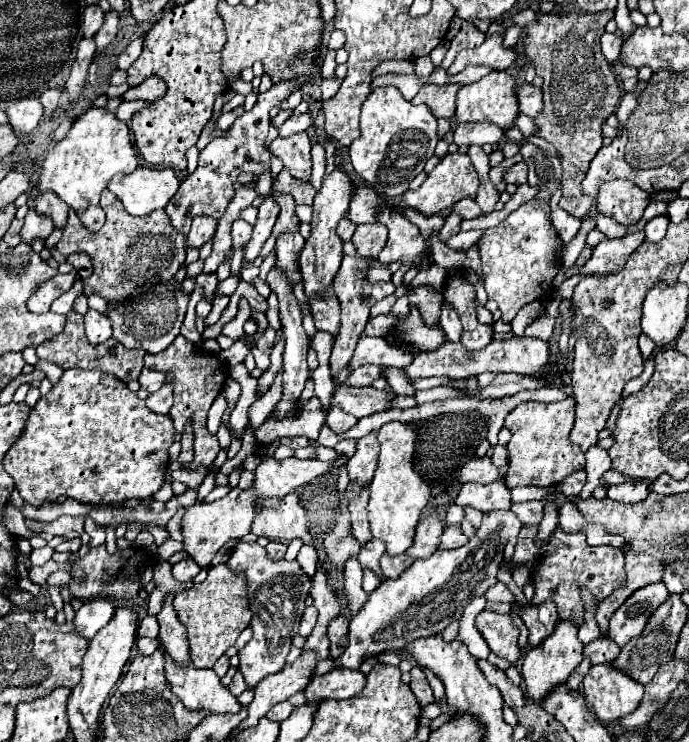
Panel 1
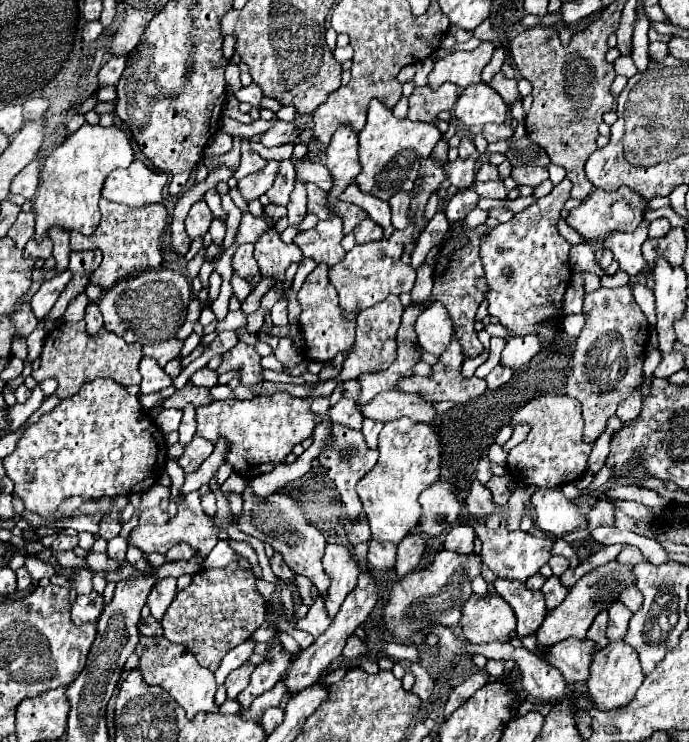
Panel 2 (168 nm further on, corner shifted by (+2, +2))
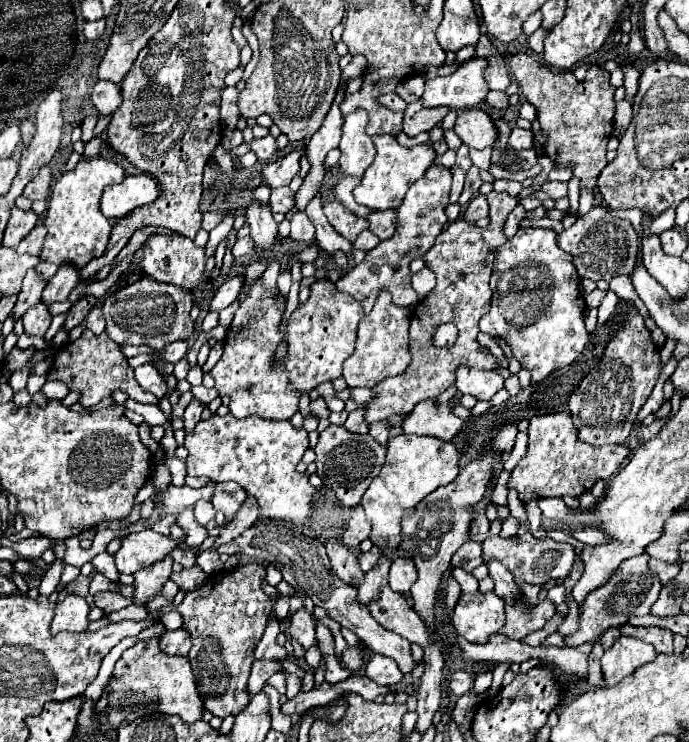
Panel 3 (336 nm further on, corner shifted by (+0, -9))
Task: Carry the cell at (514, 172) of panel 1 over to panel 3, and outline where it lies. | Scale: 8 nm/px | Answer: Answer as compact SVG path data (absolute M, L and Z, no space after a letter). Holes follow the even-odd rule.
M545 182L543 184L543 192L547 192L549 198L559 200L559 198L567 196L567 184L565 182Z

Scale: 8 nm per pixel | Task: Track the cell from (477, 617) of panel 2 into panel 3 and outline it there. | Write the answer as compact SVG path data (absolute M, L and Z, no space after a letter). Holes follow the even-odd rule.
M495 592L463 594L453 610L451 622L467 642L483 644L505 622L505 602Z

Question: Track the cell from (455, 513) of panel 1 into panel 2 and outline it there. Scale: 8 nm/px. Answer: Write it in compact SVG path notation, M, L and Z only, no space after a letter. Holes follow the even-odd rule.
M472 518L468 519L468 524L475 529L475 533L479 535L483 549L481 549L481 557L483 563L497 575L497 577L505 577L511 581L521 581L525 583L527 577L535 575L549 559L551 559L551 539L537 539L525 531L493 531L489 527L485 527L483 523L479 523Z

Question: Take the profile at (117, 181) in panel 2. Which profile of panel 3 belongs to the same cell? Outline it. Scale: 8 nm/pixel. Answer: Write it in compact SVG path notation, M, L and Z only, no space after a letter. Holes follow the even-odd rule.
M137 174L137 176L127 176L121 184L107 186L101 196L101 212L115 220L123 218L131 210L151 204L157 200L159 188L157 182L147 176L147 174Z

